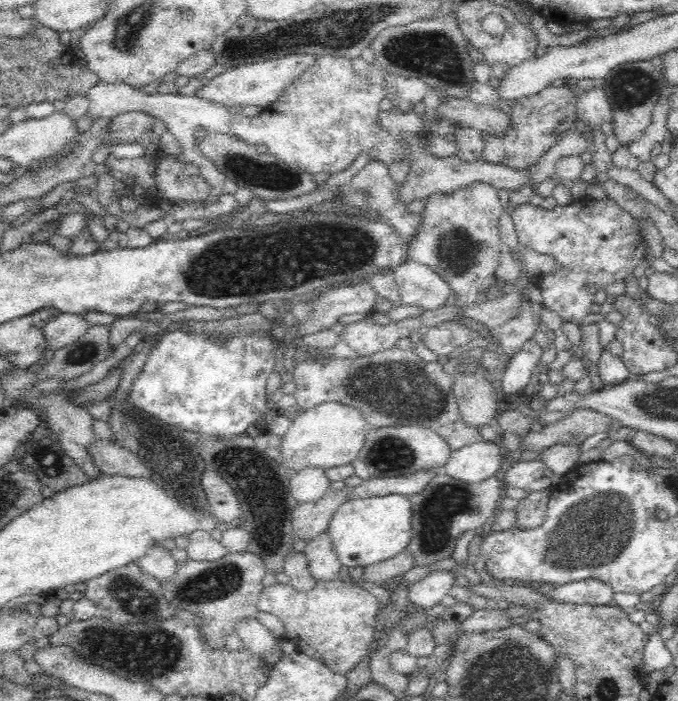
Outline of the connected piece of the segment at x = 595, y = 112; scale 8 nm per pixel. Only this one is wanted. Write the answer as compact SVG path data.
M594 86L590 90L573 88L577 105L577 115L585 124L600 127L606 137L616 136L614 133L613 113L609 94L604 86Z

